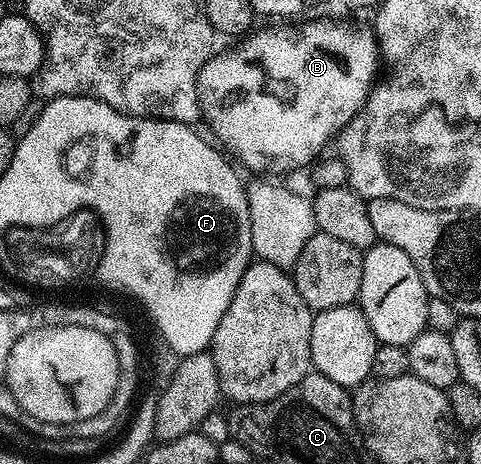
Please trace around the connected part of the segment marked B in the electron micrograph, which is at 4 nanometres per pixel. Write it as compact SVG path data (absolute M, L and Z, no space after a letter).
M334 18L302 21L306 20L274 24L278 26L270 26L267 30L255 29L241 39L239 50L215 53L198 74L198 99L204 122L219 138L217 141L258 176L278 176L274 174L309 167L322 154L321 150L329 142L331 145L355 118L376 82L374 73L378 70L378 62L380 66L380 49L369 25L337 22Z

